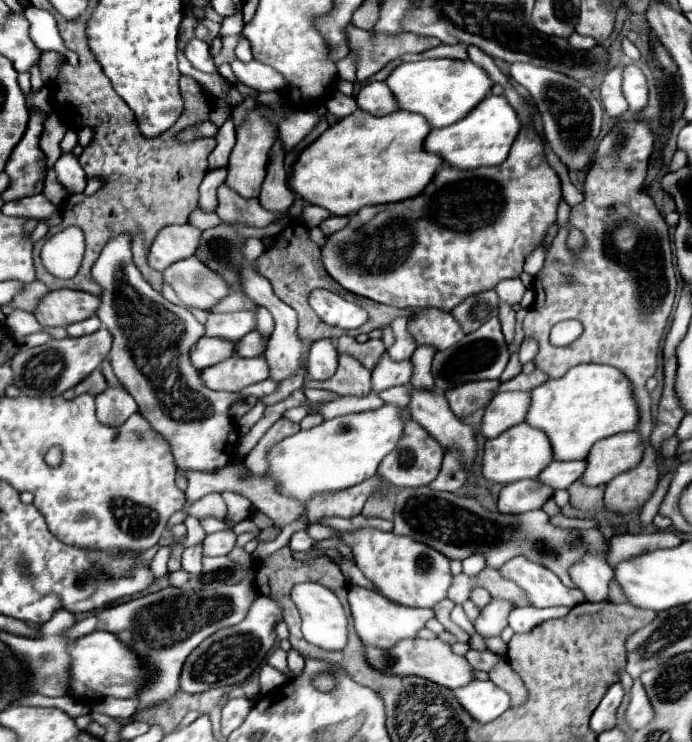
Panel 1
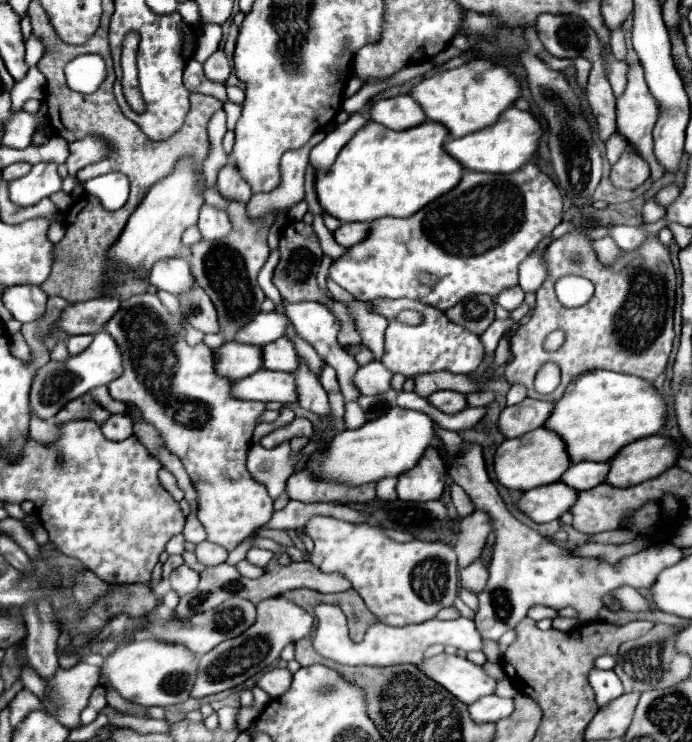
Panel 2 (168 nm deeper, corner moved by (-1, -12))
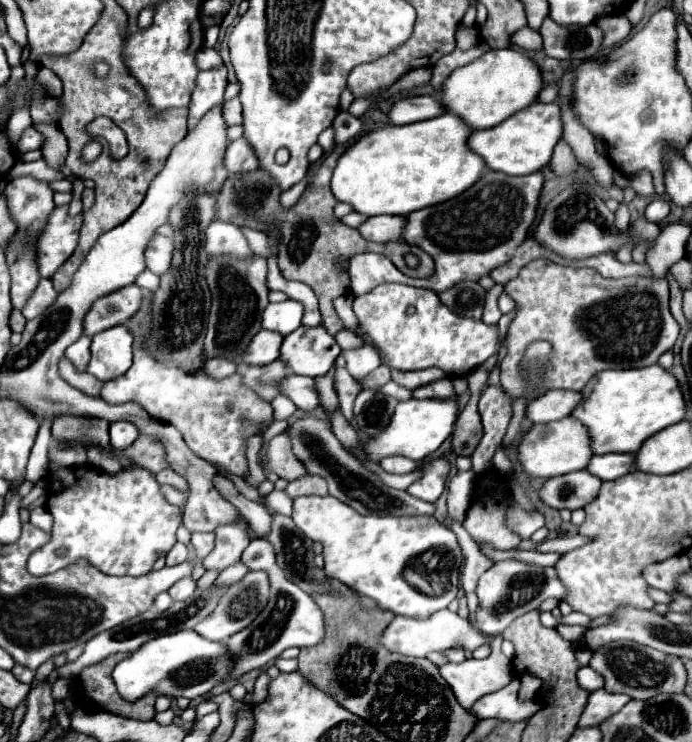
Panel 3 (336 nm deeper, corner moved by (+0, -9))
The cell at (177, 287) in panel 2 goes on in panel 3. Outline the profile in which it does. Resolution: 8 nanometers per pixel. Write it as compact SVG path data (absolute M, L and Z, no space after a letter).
M153 235L145 249L145 263L147 269L151 269L157 275L163 275L169 265L171 265L171 255L173 255L173 239L163 237L163 235Z

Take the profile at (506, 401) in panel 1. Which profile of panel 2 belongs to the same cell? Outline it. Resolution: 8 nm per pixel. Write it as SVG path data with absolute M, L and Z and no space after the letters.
M526 398L516 406L506 406L498 418L498 430L504 438L518 438L530 430L540 428L552 414L554 402Z

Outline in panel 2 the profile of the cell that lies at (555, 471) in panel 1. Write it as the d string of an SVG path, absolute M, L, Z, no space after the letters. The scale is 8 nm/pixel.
M578 462L578 464L570 464L570 468L562 474L562 482L566 486L582 492L582 490L590 490L590 488L602 484L606 474L608 474L608 464Z

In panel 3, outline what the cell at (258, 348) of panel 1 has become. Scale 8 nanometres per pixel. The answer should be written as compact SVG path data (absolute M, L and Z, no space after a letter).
M301 325L293 333L289 333L281 345L281 359L291 369L303 369L293 373L307 377L325 375L335 365L339 353L341 347L337 345L335 337L325 331L323 325L317 327Z

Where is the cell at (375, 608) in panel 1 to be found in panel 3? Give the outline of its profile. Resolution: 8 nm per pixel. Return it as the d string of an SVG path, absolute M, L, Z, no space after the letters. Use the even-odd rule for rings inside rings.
M443 609L443 611L437 611L437 613L429 615L427 619L395 617L391 621L391 625L385 629L383 637L381 637L381 643L389 651L395 651L395 653L401 653L401 655L411 655L411 657L425 657L433 651L445 651L445 649L449 649L451 645L455 645L459 641L461 641L463 649L475 651L477 647L481 647L485 643L491 643L493 635L479 633L467 619L461 619L457 613L451 613L449 609ZM397 619L407 619L407 621L397 621Z

